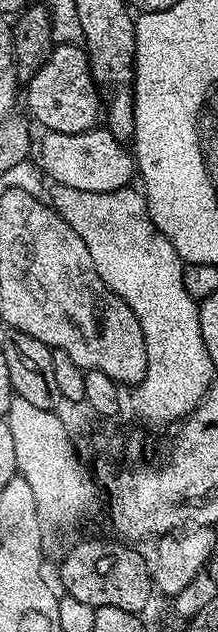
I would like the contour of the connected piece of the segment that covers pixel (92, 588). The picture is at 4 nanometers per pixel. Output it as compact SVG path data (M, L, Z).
M83 539L73 544L59 567L59 579L64 587L62 590L69 597L77 597L77 601L85 601L85 605L90 607L112 607L143 613L153 596L148 556L146 559L126 542L114 542L110 543L107 539Z

